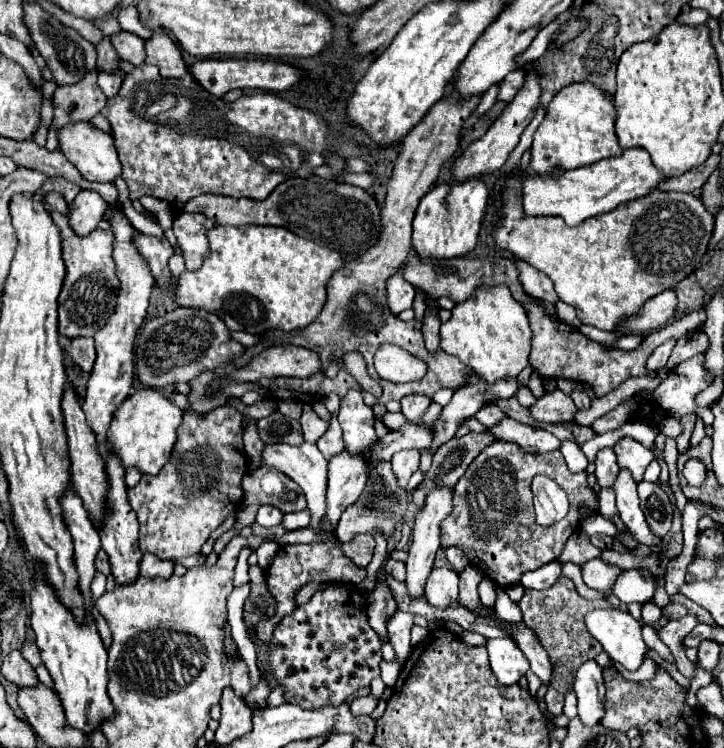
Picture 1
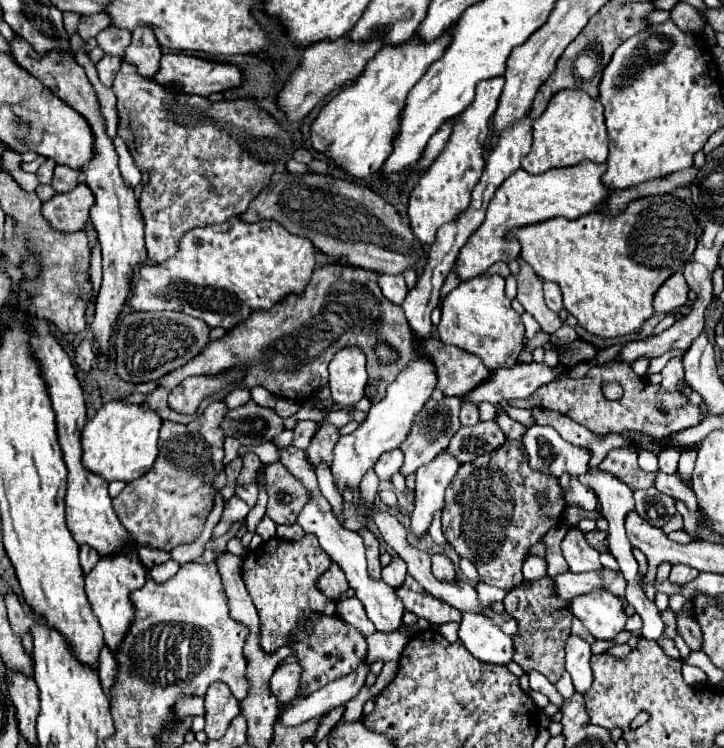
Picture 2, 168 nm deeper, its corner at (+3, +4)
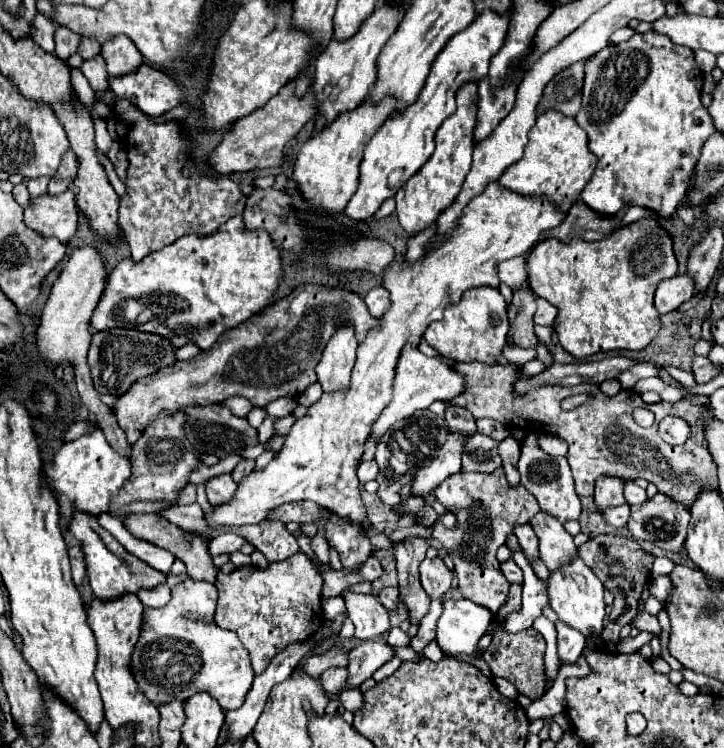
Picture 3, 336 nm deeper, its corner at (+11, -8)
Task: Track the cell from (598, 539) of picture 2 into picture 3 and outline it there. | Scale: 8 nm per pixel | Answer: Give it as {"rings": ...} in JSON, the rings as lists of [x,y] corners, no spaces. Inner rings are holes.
{"rings":[[[604,534],[604,536],[590,538],[586,544],[582,544],[578,548],[580,558],[594,570],[594,574],[600,578],[604,588],[614,594],[612,610],[606,618],[604,632],[600,634],[606,644],[618,644],[620,642],[620,628],[630,624],[630,620],[638,614],[640,594],[642,594],[644,586],[650,582],[650,572],[652,572],[652,562],[654,562],[654,556],[650,552],[642,550],[636,540],[622,536],[622,540],[618,540],[618,542],[620,544],[618,544],[618,552],[616,552],[612,534]]]}

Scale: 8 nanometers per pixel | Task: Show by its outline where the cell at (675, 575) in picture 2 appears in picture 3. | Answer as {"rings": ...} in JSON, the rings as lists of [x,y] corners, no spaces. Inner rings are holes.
{"rings":[[[654,576],[650,580],[650,588],[648,590],[650,590],[650,594],[654,598],[658,598],[660,602],[664,602],[668,598],[670,590],[672,590],[672,582],[668,580],[668,576]]]}

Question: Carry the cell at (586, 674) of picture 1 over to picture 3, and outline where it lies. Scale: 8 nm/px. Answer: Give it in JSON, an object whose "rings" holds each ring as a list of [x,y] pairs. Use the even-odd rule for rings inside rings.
{"rings":[[[560,620],[556,622],[556,630],[558,630],[558,656],[560,656],[560,660],[564,664],[576,662],[586,646],[584,634],[576,632],[572,626],[568,626]]]}

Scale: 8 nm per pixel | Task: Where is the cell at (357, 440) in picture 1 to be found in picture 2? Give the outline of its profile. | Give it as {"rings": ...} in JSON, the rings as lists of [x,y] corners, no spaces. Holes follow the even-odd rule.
{"rings":[[[356,346],[344,348],[336,352],[328,370],[330,370],[328,386],[334,404],[338,404],[346,412],[354,412],[356,410],[354,406],[364,396],[364,388],[368,382],[366,356]]]}

